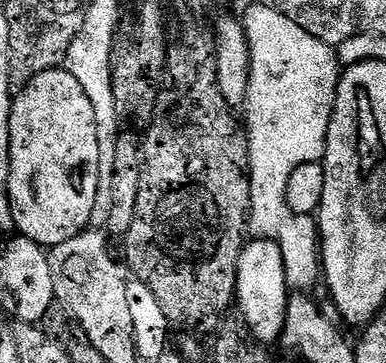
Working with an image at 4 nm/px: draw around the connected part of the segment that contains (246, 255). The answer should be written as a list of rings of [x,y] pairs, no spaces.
[[[262,240],[248,241],[244,245],[242,256],[239,257],[237,310],[239,306],[240,312],[243,313],[242,321],[255,342],[268,344],[267,342],[280,341],[283,325],[287,320],[288,301],[289,285],[279,244]]]

